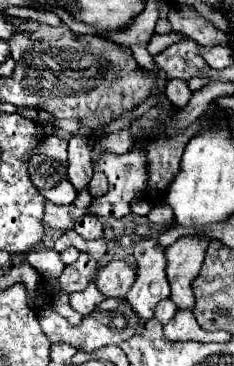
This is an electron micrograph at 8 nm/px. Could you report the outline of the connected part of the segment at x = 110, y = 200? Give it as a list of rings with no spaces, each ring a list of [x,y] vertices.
[[[143,152],[125,154],[125,158],[117,154],[103,154],[93,168],[107,176],[109,192],[97,198],[89,206],[89,212],[113,218],[127,216],[131,200],[139,198],[143,184],[147,184],[147,156],[143,156]]]

